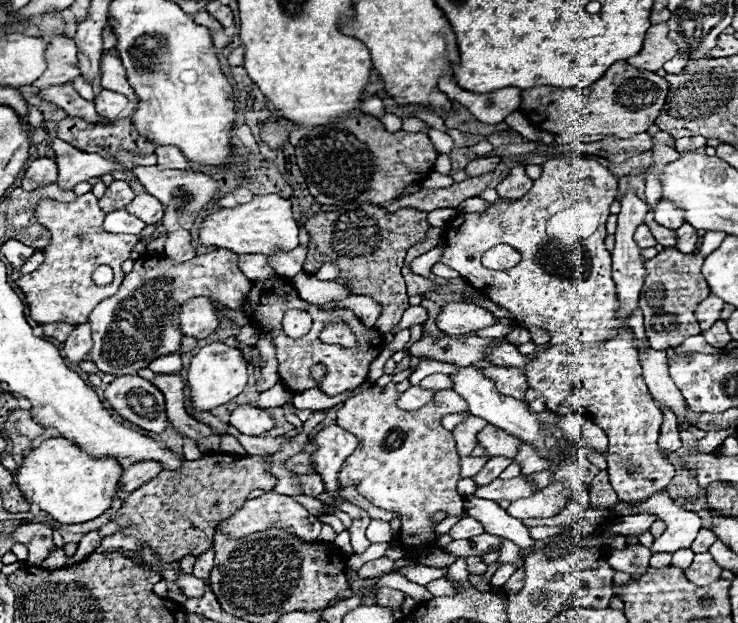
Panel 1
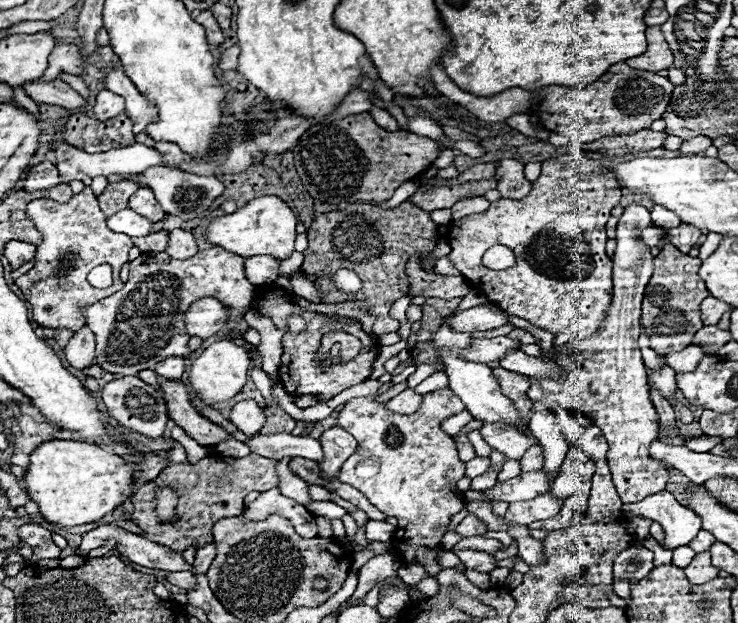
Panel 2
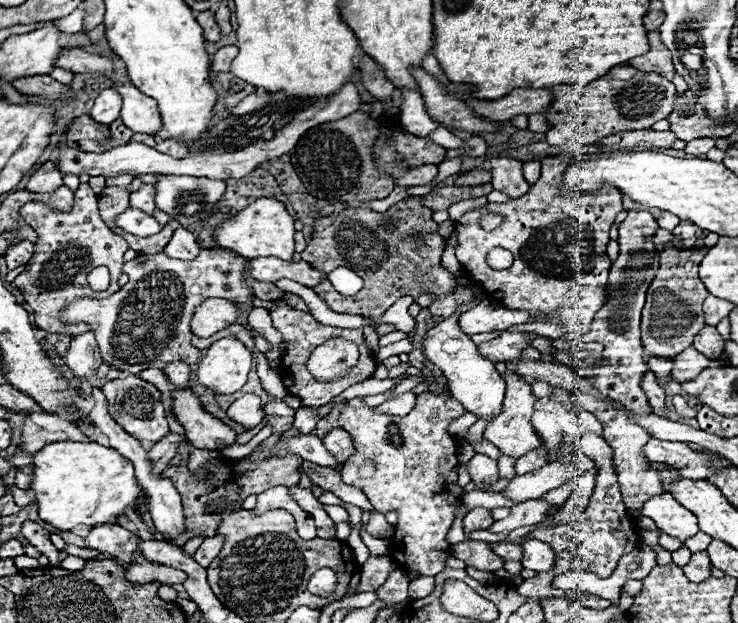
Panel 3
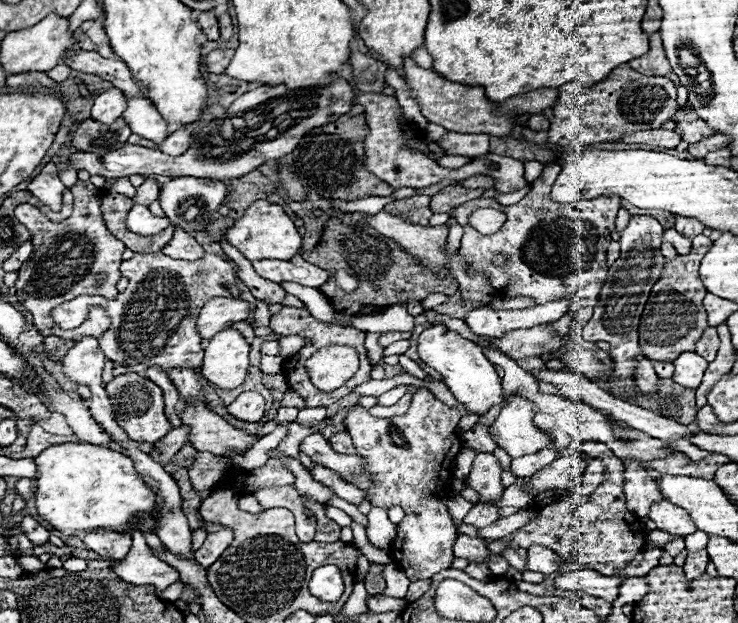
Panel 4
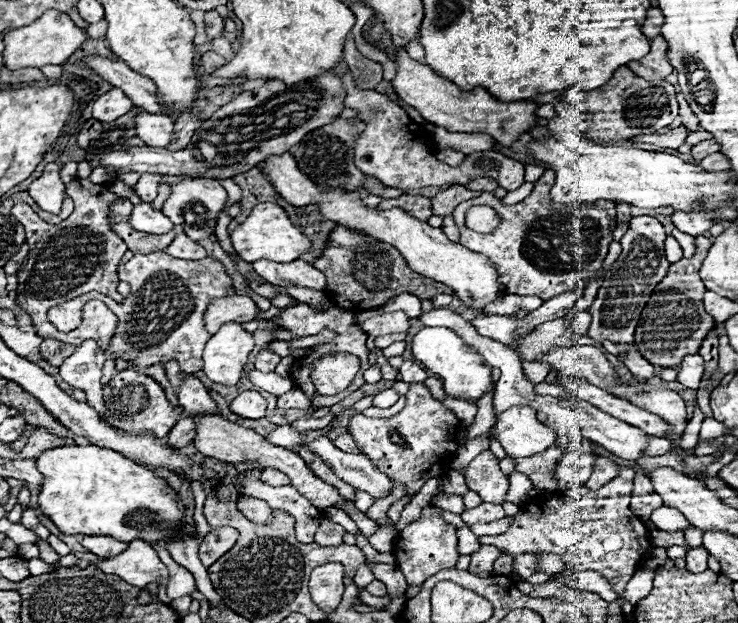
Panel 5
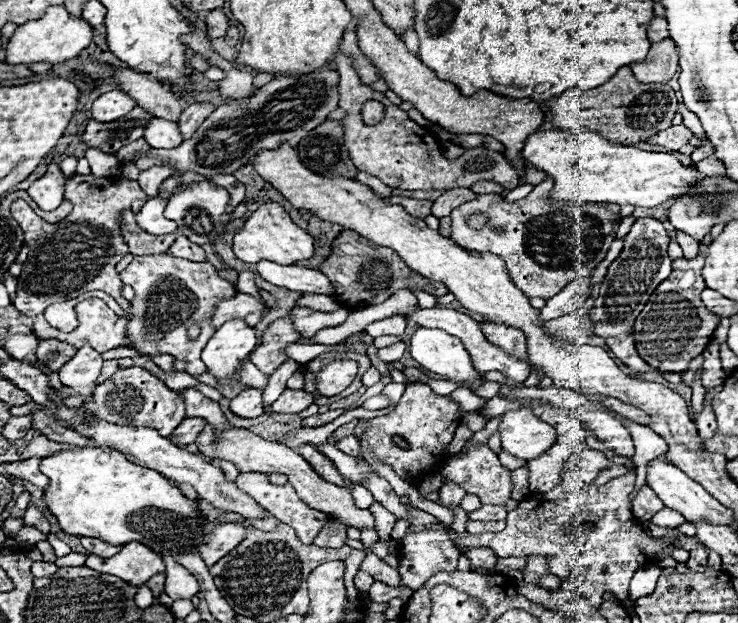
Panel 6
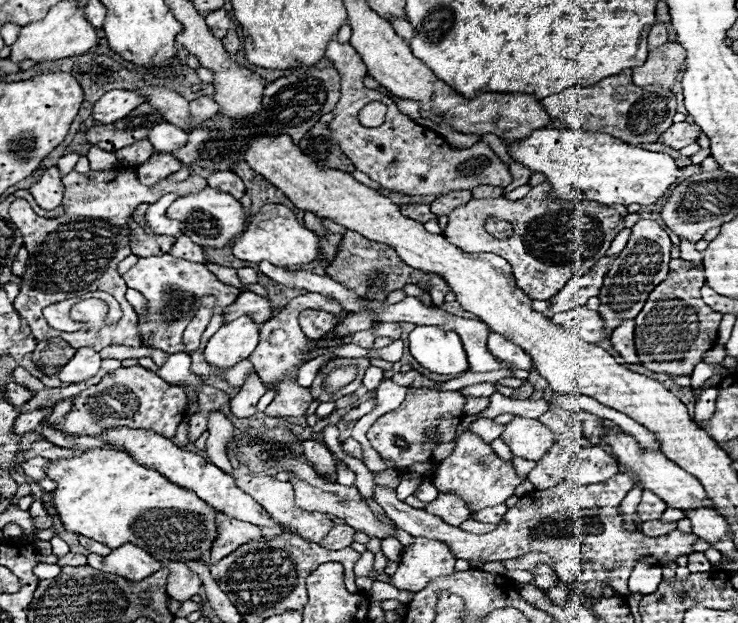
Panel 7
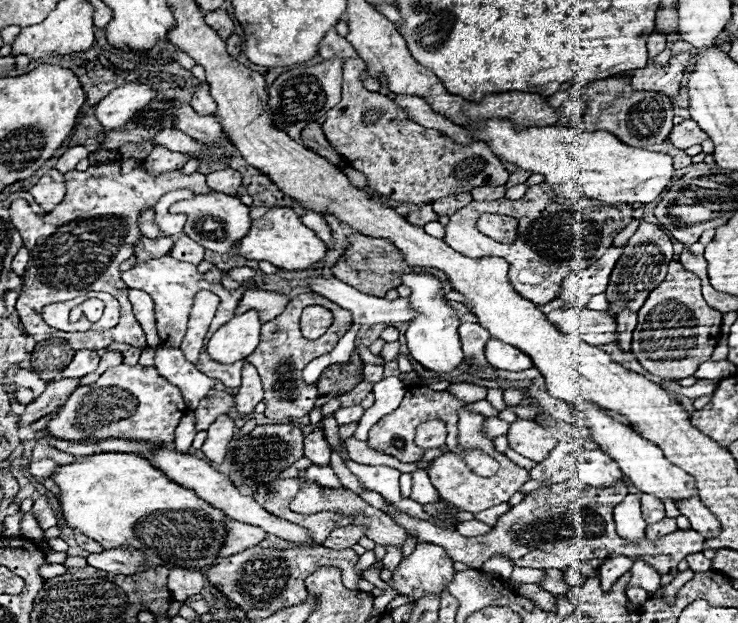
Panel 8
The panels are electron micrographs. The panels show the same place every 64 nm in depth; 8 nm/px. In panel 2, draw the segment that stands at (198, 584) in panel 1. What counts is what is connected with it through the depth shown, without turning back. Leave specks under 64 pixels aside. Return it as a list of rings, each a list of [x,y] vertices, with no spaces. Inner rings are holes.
[[[170,572],[168,582],[172,582],[174,586],[180,586],[184,590],[194,590],[194,586],[196,586],[196,578],[192,572]]]

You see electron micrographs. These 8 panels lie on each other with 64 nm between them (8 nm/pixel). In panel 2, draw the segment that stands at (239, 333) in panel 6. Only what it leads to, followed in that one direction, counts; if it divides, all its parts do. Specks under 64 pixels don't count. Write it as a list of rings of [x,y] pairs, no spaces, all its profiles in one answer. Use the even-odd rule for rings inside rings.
[[[222,340],[222,342],[214,342],[208,348],[204,348],[198,358],[194,360],[192,368],[190,368],[190,384],[194,388],[194,392],[198,394],[198,398],[206,404],[218,404],[218,402],[226,402],[232,396],[236,396],[238,392],[242,392],[242,388],[246,386],[248,380],[248,366],[250,366],[250,358],[248,354],[236,346],[230,340]]]

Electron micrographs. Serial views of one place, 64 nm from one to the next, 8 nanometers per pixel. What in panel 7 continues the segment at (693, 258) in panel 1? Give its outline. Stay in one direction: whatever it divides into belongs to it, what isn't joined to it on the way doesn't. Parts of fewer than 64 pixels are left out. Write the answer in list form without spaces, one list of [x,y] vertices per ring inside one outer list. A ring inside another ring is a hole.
[[[682,258],[670,260],[666,280],[650,292],[650,298],[636,318],[636,352],[648,370],[668,376],[690,376],[694,366],[702,362],[702,356],[716,344],[722,314],[714,314],[714,310],[702,302],[700,288],[704,284],[705,277],[700,264],[686,262]]]

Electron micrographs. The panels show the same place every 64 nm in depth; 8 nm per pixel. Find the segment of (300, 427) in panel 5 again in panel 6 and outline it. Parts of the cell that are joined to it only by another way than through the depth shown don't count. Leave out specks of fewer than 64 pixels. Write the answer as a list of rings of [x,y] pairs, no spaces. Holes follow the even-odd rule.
[[[338,409],[338,410],[330,410],[326,412],[326,414],[314,414],[314,416],[310,416],[310,418],[304,418],[302,420],[302,426],[324,426],[324,424],[328,424],[328,422],[332,422],[334,418],[338,418],[342,414],[348,412],[350,409]]]

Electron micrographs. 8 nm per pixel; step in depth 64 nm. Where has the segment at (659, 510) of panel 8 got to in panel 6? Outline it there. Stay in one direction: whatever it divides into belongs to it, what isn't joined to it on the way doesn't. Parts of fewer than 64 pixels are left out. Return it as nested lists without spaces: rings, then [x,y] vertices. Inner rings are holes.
[[[642,486],[640,492],[638,492],[638,496],[636,496],[634,502],[632,502],[632,512],[634,512],[634,516],[636,516],[640,522],[652,520],[652,516],[654,516],[658,510],[662,510],[662,508],[664,508],[662,500],[660,500],[660,498],[654,494],[654,490],[650,490],[648,486]]]

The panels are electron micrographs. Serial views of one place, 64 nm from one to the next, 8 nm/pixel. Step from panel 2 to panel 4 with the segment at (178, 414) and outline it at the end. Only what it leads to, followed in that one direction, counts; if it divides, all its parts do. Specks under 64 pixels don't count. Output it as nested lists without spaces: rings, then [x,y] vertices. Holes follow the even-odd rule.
[[[192,400],[182,406],[182,424],[190,428],[190,442],[196,450],[212,452],[218,456],[232,458],[234,452],[242,454],[254,446],[256,436],[246,430],[236,430],[222,416],[206,408],[206,404]]]

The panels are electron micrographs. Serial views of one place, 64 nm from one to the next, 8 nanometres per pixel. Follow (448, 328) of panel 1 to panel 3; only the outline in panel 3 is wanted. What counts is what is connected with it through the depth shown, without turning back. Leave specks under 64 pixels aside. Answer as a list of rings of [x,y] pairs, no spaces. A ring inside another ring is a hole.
[[[484,298],[478,306],[460,314],[458,318],[458,326],[466,334],[496,332],[496,330],[506,330],[514,324],[526,324],[526,322],[536,322],[536,320],[528,312],[500,308],[490,298]]]

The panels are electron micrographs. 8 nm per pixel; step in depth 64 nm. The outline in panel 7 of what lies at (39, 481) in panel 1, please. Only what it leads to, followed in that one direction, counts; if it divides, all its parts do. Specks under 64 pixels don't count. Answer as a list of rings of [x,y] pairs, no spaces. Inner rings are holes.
[[[92,448],[72,458],[50,460],[46,466],[48,478],[56,482],[56,490],[52,492],[52,506],[56,508],[64,528],[78,536],[92,538],[96,542],[106,544],[108,548],[118,548],[122,544],[136,544],[150,552],[160,562],[166,560],[202,560],[204,552],[212,548],[216,540],[216,510],[202,502],[194,492],[184,490],[164,478],[160,472],[140,466],[130,454],[112,450],[112,448]]]

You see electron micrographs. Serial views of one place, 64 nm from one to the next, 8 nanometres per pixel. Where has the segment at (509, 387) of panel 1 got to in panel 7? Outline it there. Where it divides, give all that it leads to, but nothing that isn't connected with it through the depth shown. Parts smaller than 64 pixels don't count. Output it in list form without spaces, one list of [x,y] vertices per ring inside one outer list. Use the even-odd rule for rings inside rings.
[[[514,416],[500,436],[514,456],[538,462],[554,444],[554,434],[538,420]]]

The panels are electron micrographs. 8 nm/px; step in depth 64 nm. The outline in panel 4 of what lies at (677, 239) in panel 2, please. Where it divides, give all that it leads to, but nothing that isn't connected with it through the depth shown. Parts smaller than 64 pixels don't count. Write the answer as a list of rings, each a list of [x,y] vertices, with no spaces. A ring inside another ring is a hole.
[[[678,216],[678,220],[676,220],[676,230],[678,230],[678,234],[686,234],[686,238],[694,238],[694,236],[702,234],[704,226],[698,224],[698,222],[692,220],[692,218],[680,218],[680,216]]]

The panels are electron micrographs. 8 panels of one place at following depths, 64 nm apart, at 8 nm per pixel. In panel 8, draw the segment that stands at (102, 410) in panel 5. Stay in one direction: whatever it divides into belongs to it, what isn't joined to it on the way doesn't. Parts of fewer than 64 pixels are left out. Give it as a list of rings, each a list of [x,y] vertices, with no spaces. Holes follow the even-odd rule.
[[[78,350],[74,360],[66,366],[66,370],[62,370],[62,378],[82,378],[90,372],[94,372],[98,368],[100,356],[94,350]]]

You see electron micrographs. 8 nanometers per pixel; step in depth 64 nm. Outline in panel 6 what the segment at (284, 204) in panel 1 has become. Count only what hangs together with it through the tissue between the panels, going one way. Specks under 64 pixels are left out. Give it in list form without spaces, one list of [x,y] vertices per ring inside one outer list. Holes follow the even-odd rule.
[[[276,202],[262,204],[258,210],[252,212],[252,216],[244,222],[244,226],[234,234],[234,254],[238,260],[256,264],[260,260],[270,260],[276,264],[296,264],[300,260],[306,260],[314,254],[314,238],[298,228],[290,214]]]

